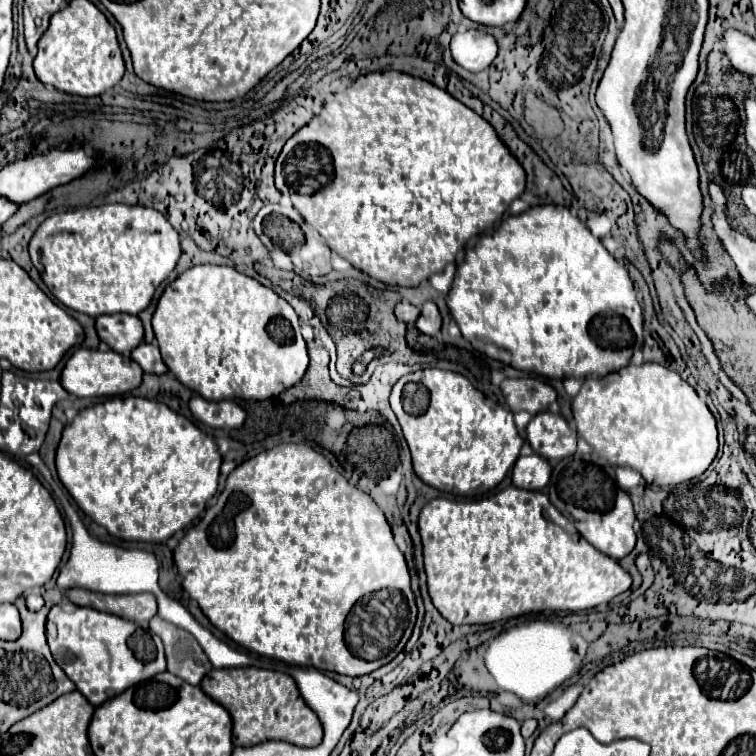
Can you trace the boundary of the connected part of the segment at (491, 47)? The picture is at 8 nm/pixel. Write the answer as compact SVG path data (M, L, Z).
M478 29L456 33L450 41L452 59L462 69L472 71L472 73L478 73L490 67L490 63L496 57L496 51L498 51L498 45L494 37Z

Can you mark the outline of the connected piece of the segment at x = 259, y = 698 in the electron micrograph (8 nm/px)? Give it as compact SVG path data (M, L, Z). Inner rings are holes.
M258 667L212 669L200 681L200 689L232 715L232 735L238 747L250 747L270 739L288 741L298 747L316 747L322 743L322 725L318 717L304 703L294 679L286 673Z

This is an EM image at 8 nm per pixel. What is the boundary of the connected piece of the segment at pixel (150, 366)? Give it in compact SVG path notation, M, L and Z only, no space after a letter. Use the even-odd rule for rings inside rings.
M142 343L142 345L138 345L136 349L132 349L132 357L136 359L136 363L140 363L140 367L142 367L146 373L156 373L156 375L160 375L160 373L168 371L156 345Z

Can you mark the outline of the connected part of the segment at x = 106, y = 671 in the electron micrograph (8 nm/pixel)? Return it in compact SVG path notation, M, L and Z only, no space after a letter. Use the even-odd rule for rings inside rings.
M62 601L50 609L46 639L56 663L94 707L120 695L130 685L166 671L162 641L150 629L92 607L78 607L70 601Z

